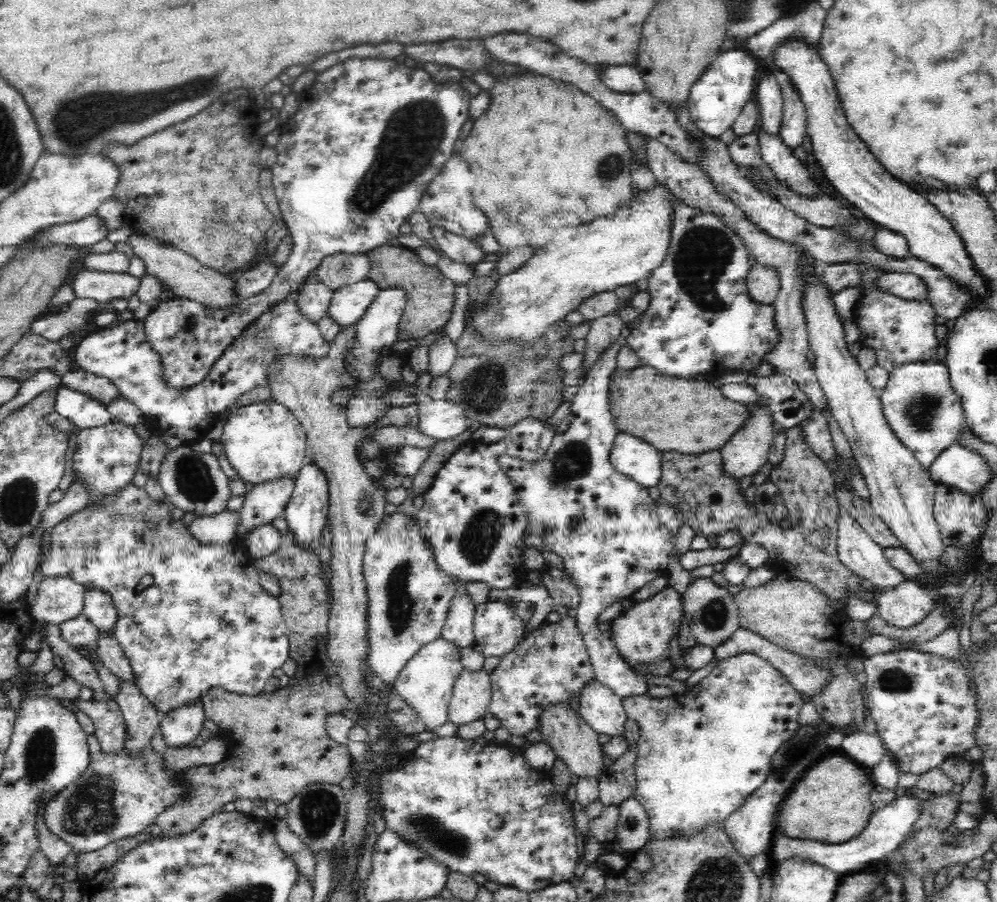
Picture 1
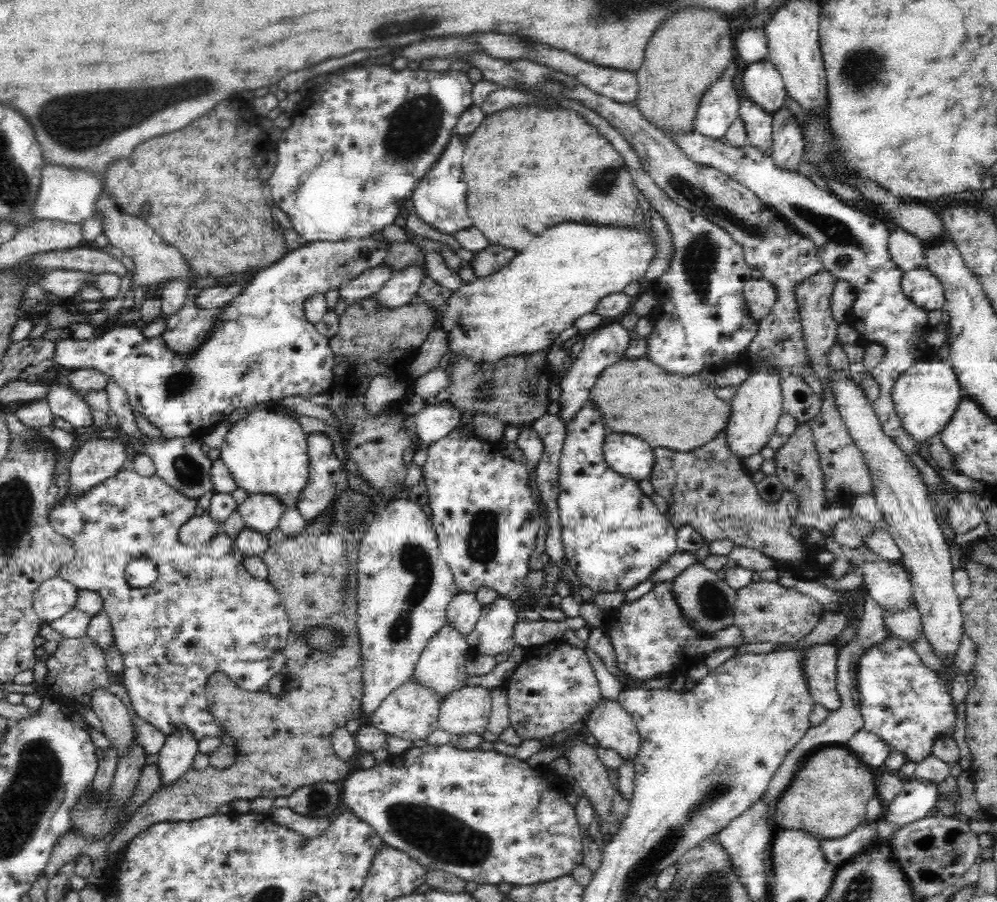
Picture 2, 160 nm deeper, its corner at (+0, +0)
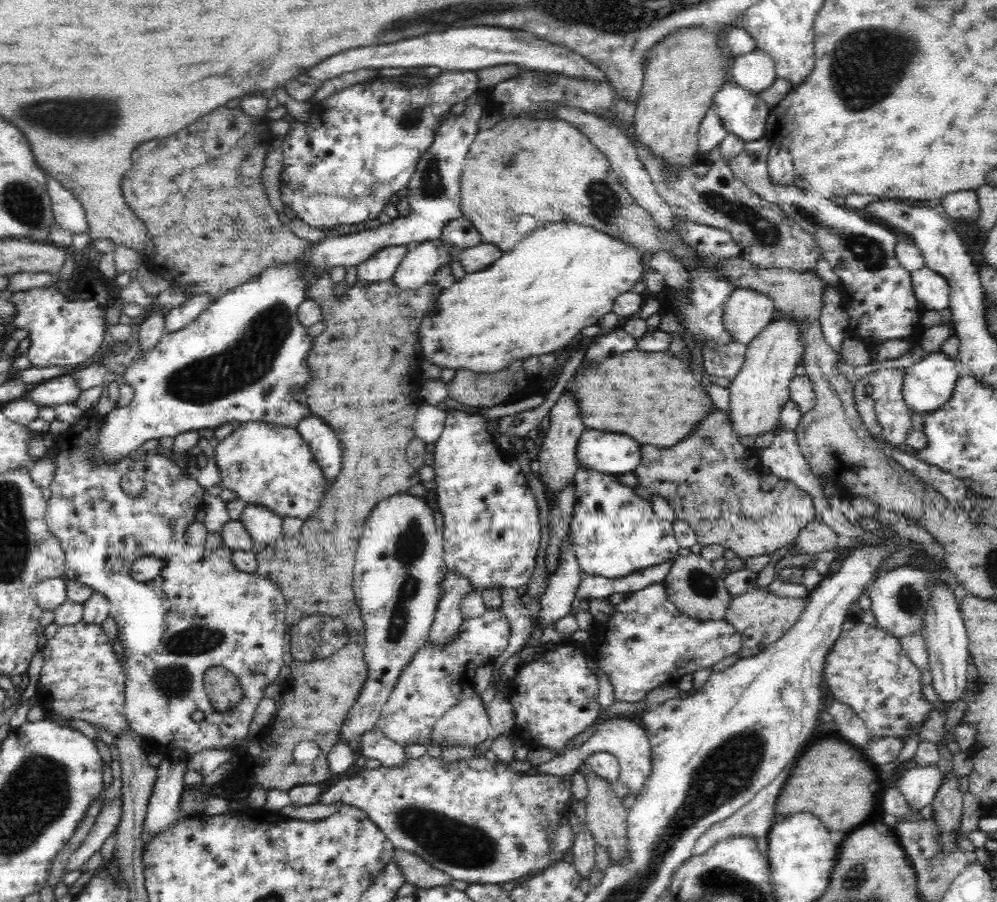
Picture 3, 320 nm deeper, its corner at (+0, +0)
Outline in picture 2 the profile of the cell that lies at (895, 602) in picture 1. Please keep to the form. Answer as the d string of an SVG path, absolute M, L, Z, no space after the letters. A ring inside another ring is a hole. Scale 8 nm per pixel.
M910 605L904 611L895 613L884 611L883 613L885 626L894 637L898 637L908 644L912 644L923 636L920 613L918 613L915 605Z

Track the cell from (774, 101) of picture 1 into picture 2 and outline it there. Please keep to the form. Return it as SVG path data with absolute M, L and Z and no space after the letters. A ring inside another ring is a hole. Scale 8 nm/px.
M766 59L748 63L740 82L750 100L760 104L766 112L775 113L789 102L781 74Z

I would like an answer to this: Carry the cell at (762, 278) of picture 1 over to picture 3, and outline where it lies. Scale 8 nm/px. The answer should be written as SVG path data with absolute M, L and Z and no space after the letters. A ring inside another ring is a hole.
M736 286L723 304L725 330L734 342L747 346L773 320L772 299L760 291Z

